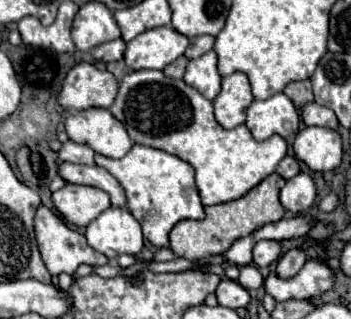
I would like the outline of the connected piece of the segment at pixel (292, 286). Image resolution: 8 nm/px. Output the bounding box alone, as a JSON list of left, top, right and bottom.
[265,261,333,301]

